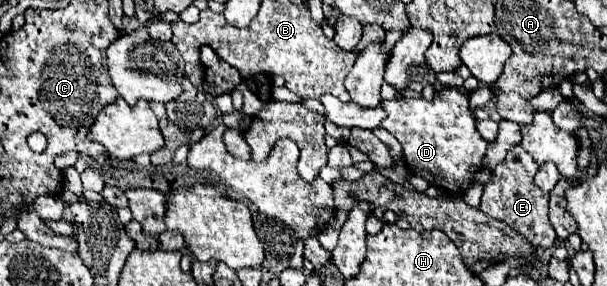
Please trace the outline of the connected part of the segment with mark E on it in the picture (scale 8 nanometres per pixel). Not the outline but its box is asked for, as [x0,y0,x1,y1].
[480,145,556,249]

